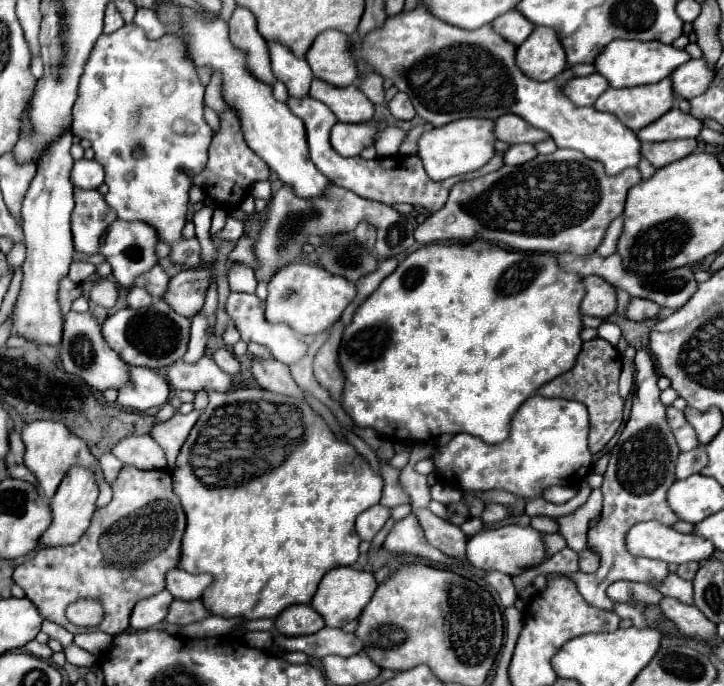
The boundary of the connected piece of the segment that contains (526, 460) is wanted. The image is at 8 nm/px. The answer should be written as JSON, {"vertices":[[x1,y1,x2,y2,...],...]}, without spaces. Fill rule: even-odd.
{"vertices":[[530,396,512,416,510,422,510,434,500,446,488,446,480,442,480,438,472,434,456,434,446,446,440,446,434,456,434,466,438,472,446,472,444,478,450,486,464,490,464,502,468,504,470,516,480,516,484,510,484,502,478,498,478,492,482,490,508,490,514,496,520,496,524,500,542,498,544,490,550,486,564,486,580,482,584,474,590,472,592,454,588,450,588,432,590,432,590,418,586,406,580,406,580,402,568,402,558,398,536,398]]}

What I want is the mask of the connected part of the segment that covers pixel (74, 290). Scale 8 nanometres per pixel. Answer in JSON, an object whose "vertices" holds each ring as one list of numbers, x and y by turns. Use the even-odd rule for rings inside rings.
{"vertices":[[62,278,62,284,60,284,60,292,58,292,58,300,60,300,60,308,62,308,62,314,66,316,72,302,76,298,82,296,82,286,80,284,74,284,70,278]]}

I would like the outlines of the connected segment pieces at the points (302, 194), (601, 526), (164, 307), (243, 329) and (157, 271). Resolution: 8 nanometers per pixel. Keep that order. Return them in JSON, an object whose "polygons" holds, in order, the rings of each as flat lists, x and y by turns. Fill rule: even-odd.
{"polygons":[[[182,6,182,18,184,18,184,34,188,36,188,44,192,50,192,58,196,66,210,66,214,72,220,70,224,76,222,82,222,96,224,100,238,112,242,120,242,130,248,146,268,164,270,170,274,170,284,186,290,186,298,198,312,200,324,196,326,188,332,184,316,166,310,162,308,152,308,140,306,140,306,128,304,122,292,114,292,110,278,102,272,96,272,86,260,84,248,70,244,62,242,50,236,50,228,40,228,24,220,18,208,22,200,18,192,8]],[[638,350,634,362,636,362,636,382,634,382,636,390,634,390,630,420,626,422,618,438,618,444,610,452,608,470,604,474,604,482,600,488,604,496,600,522,588,530,588,546,600,554,602,564,594,574,584,574,584,572,562,574,576,584,578,592,584,596,588,604,608,611,614,611,613,600,606,596,606,588,612,582,630,578,632,582,644,582,656,588,670,574,668,562,632,556,626,550,628,530,634,524,644,520,658,520,668,526,674,526,680,520,666,502,666,492,676,482,674,470,676,470,676,460,680,456,680,450,668,426,666,406,660,402,660,390,656,386,658,374,654,368,654,360,648,350]],[[156,300,146,308,122,308,110,314,102,322,102,336,112,350,120,354,120,358,130,366,146,366,146,368,162,368,170,366,174,360,180,360,188,346,190,336,190,320,186,316,176,314,164,300],[136,322,140,328,136,328]],[[230,292,228,300,226,300,226,306,224,306,226,314,232,318,234,326,238,328,240,336,244,342,256,342,256,344,262,344,266,346,272,356,284,364,294,364,298,362,300,358,306,356,308,352,308,346,304,340,300,340,300,336,286,324,272,324,264,318,264,302,256,296,256,294,240,294,240,292]],[[154,266,148,274,142,274,136,280,136,286,144,286,154,298,164,298,168,290,168,282,170,282,170,276,162,270,162,266]]]}

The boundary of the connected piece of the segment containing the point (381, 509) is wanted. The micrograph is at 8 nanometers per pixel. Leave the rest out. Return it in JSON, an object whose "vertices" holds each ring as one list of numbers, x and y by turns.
{"vertices":[[376,504,372,508,368,508,366,512,362,512,356,520,356,532,360,534,362,540,372,540,374,534,386,524,386,520,390,518,390,508]]}

